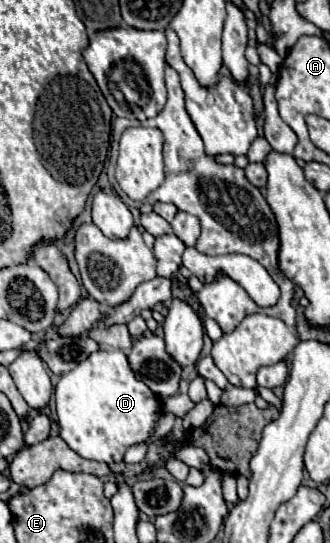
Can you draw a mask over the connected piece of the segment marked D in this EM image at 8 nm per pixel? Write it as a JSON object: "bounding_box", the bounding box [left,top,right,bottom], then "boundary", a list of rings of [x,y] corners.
{"bounding_box":[55,352,161,464],"boundary":[[[93,352],[87,360],[79,362],[71,372],[63,374],[59,384],[55,386],[55,400],[57,400],[57,422],[59,422],[59,436],[67,442],[71,450],[87,460],[117,464],[123,460],[123,454],[129,446],[143,442],[149,438],[153,424],[161,416],[161,402],[159,398],[135,378],[129,368],[127,356],[123,352]]]}

